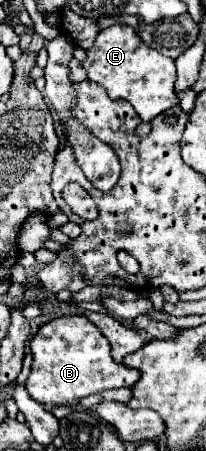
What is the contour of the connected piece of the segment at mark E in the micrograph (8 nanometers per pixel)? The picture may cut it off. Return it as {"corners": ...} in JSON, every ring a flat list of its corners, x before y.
{"corners":[[118,23,108,29,102,29,96,37,94,47,86,51,84,69,88,71,90,81,96,81,106,87,110,99,128,101,142,121,150,121,152,117,168,111,180,101,174,91,174,61,170,57,164,57,156,49,150,49,128,25]]}

